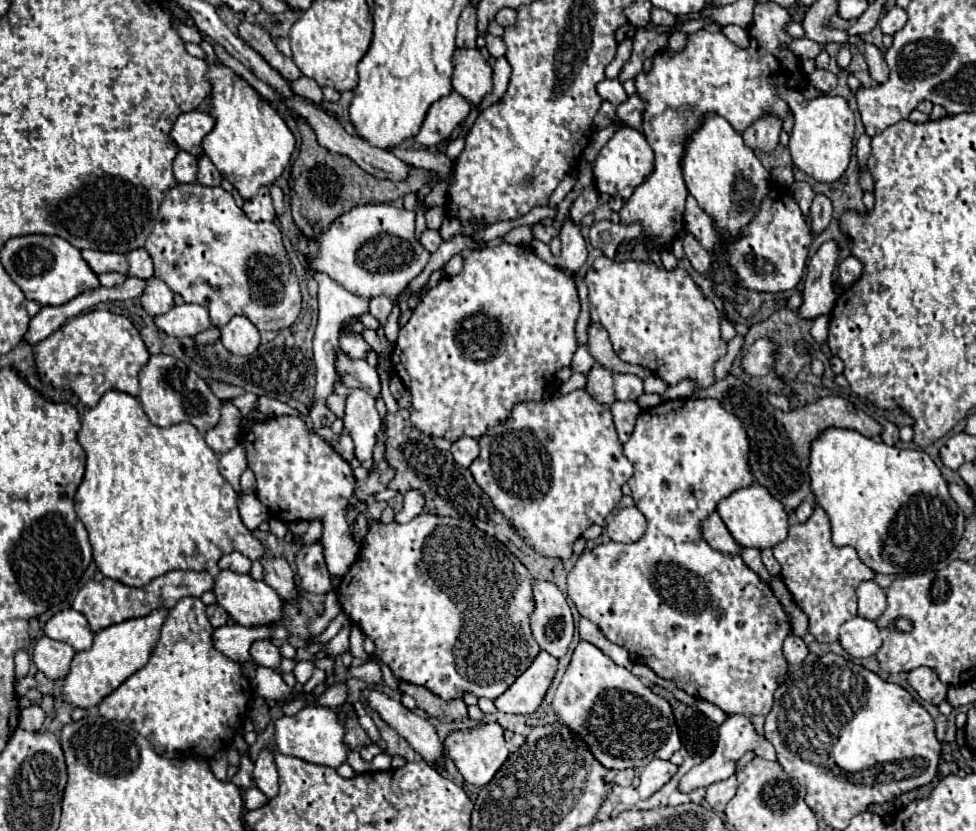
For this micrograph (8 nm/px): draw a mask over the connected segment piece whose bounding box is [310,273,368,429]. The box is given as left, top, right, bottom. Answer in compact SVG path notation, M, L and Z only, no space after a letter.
M314 273L314 281L318 283L318 327L316 327L316 335L314 335L314 361L316 361L316 369L318 369L318 373L316 373L318 383L316 383L316 393L314 393L314 401L310 407L310 421L312 421L314 429L320 429L320 427L330 427L332 421L336 419L336 415L326 405L326 399L332 393L334 381L336 381L334 361L336 361L336 351L338 351L340 329L352 317L366 313L368 301L342 289L342 285L338 285L334 279L326 277L326 273Z

